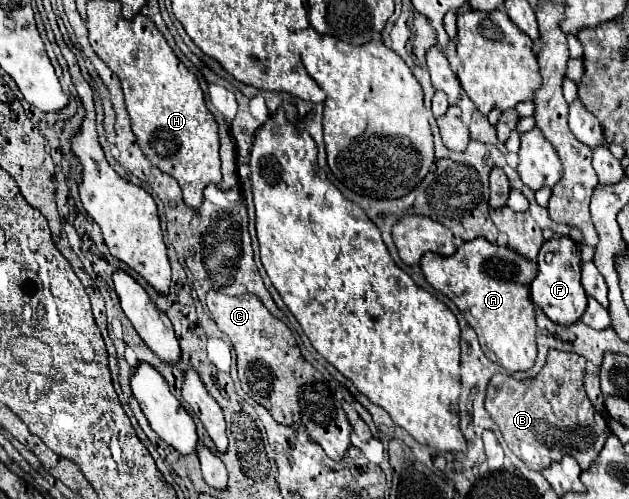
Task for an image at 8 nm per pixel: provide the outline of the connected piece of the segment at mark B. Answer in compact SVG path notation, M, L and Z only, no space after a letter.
M550 350L544 368L526 380L494 374L486 388L486 412L498 424L508 448L532 470L544 470L564 454L572 454L582 470L600 454L610 430L606 418L592 406L586 390L586 360L574 352Z

